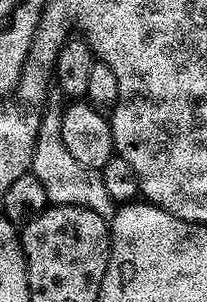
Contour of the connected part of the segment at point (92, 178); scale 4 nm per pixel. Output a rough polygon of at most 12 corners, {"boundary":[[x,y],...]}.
{"boundary":[[46,105],[29,169],[52,205],[117,211],[102,175],[61,138],[64,105]]}

